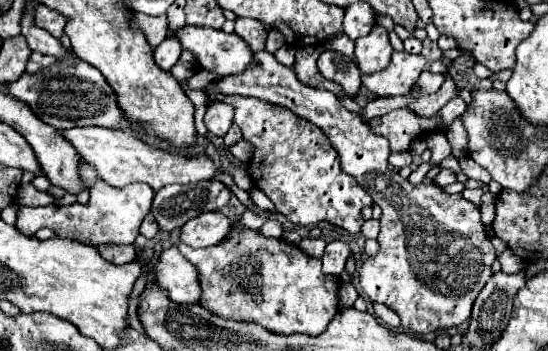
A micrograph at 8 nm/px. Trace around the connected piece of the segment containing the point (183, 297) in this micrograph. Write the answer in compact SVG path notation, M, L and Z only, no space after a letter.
M178 247L162 251L158 263L152 269L154 281L158 287L170 293L170 299L176 303L198 303L200 283L196 267L184 259Z

